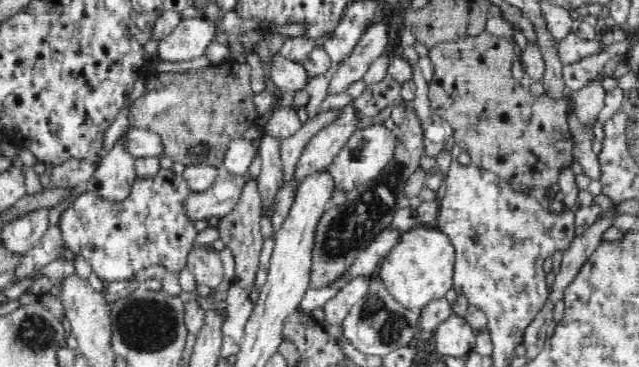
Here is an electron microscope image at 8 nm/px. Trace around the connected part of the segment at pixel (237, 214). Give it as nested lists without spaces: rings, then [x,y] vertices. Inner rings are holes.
[[[257,178],[244,182],[243,190],[232,211],[219,220],[217,232],[219,238],[232,250],[236,263],[236,285],[251,292],[255,288],[255,279],[260,265],[260,254],[264,247],[264,237],[260,231],[262,219],[262,196],[260,195]]]

